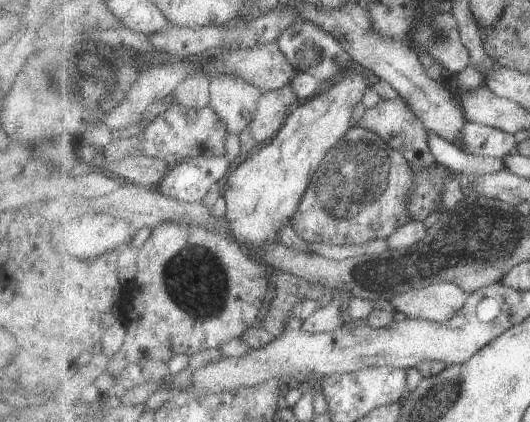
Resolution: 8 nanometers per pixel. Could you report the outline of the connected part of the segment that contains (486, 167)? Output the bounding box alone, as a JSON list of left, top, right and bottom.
[429,131,507,182]

